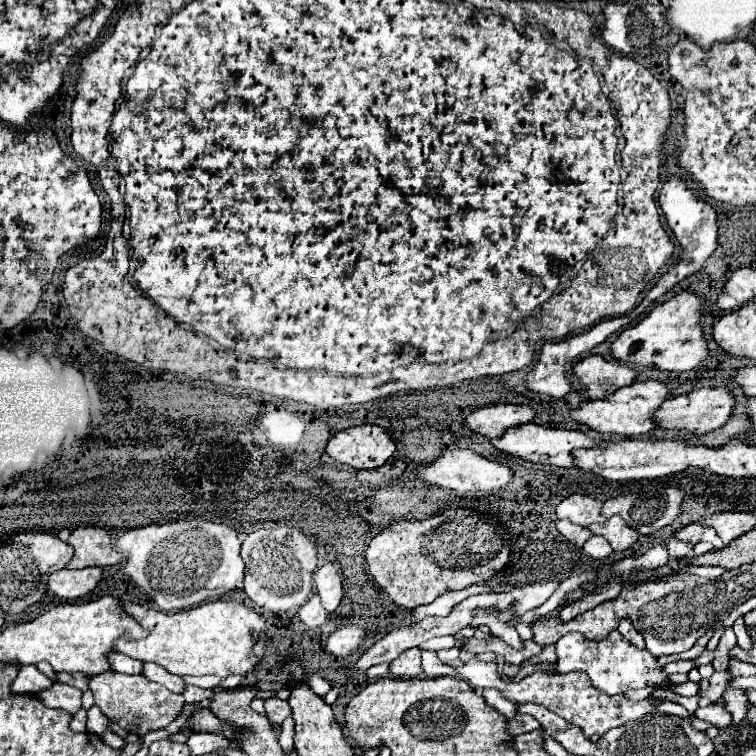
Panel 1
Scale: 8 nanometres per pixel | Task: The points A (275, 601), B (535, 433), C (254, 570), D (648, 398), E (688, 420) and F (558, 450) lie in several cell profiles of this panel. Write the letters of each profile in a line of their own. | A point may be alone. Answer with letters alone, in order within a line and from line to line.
A C
B F
D
E

